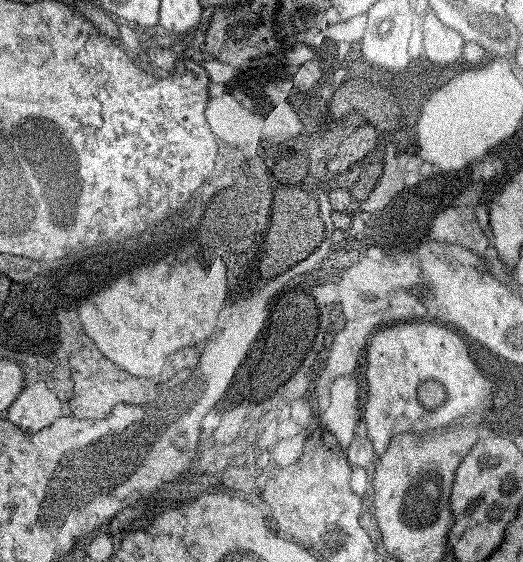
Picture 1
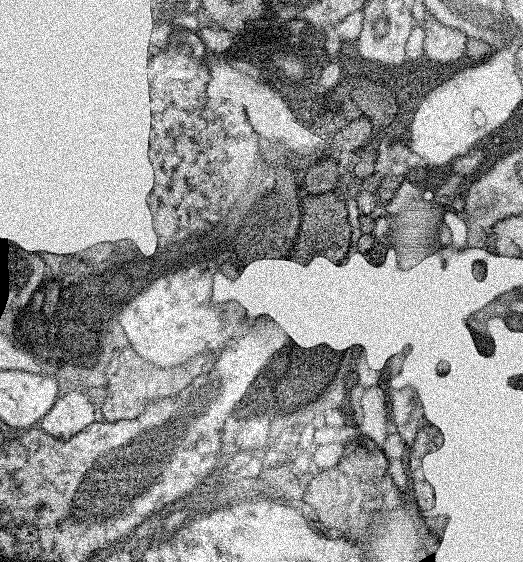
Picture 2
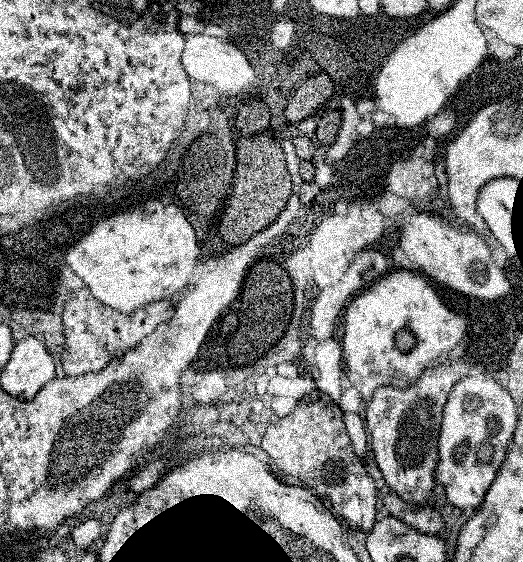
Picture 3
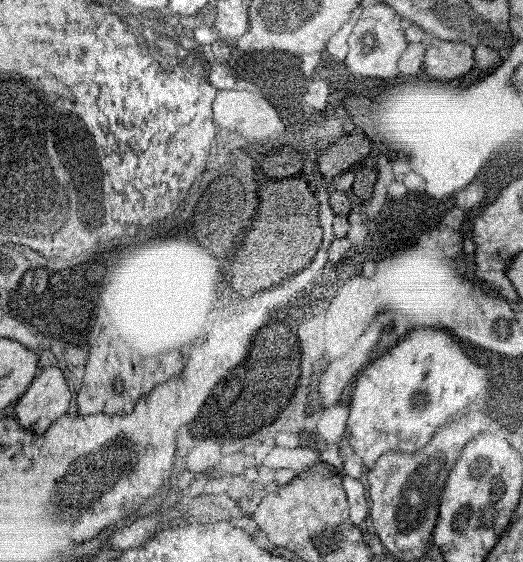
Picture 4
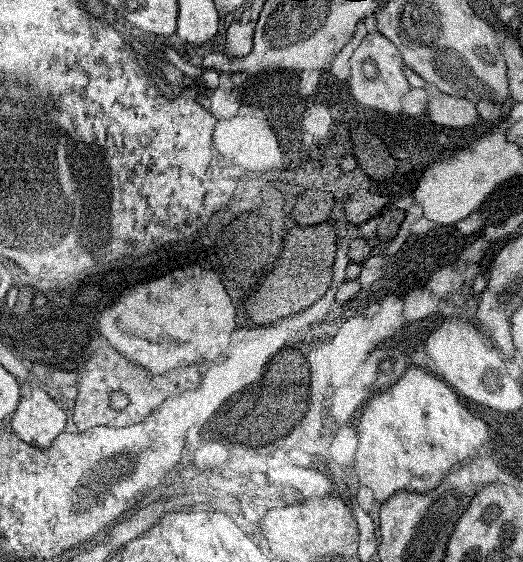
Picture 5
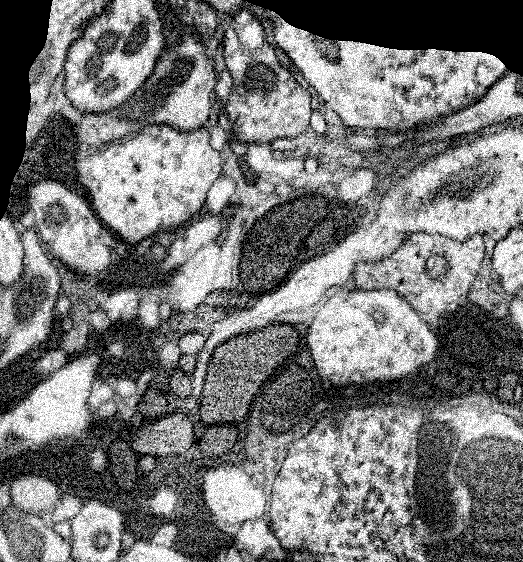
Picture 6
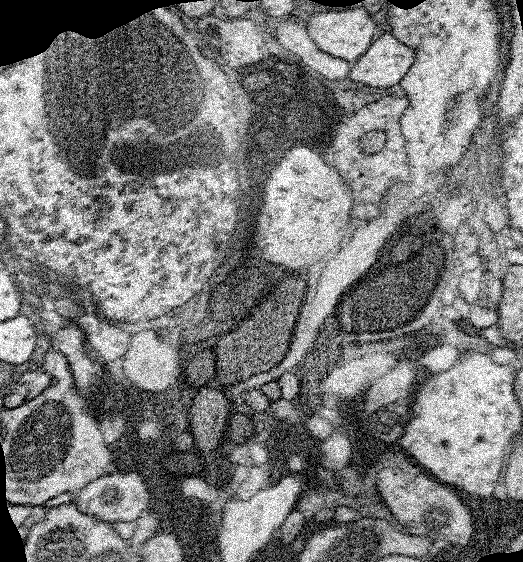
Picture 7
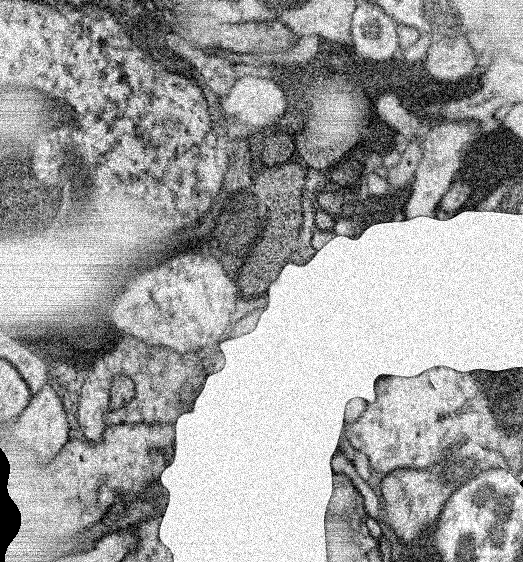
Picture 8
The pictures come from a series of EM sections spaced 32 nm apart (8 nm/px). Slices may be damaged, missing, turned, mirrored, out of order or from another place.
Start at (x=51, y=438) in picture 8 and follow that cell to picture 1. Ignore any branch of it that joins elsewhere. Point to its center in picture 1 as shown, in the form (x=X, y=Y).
(x=38, y=406)

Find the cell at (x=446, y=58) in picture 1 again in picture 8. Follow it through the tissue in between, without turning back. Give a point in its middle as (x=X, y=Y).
(x=451, y=59)

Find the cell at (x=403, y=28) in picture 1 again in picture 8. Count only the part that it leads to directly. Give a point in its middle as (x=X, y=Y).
(x=375, y=33)

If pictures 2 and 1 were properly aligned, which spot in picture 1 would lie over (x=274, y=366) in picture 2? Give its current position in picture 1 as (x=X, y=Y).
(x=251, y=356)

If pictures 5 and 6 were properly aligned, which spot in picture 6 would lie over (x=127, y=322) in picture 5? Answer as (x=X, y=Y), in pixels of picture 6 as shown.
(x=413, y=347)

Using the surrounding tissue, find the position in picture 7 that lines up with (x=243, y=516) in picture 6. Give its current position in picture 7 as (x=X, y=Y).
(x=129, y=353)

